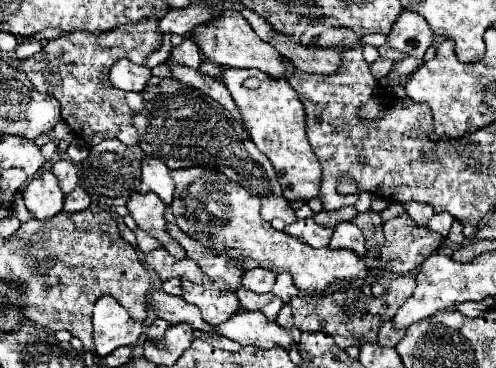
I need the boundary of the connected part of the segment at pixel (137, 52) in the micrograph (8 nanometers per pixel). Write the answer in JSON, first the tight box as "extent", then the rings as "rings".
{"extent":[18,18,162,146],"rings":[[[144,18],[144,22],[136,22],[136,24],[128,24],[128,26],[116,26],[116,30],[108,30],[108,34],[88,34],[88,32],[68,32],[62,34],[58,38],[52,38],[42,52],[38,52],[36,56],[18,60],[18,70],[22,70],[24,74],[28,74],[28,80],[32,82],[32,86],[42,92],[46,90],[48,94],[52,94],[62,108],[62,118],[64,122],[68,122],[68,126],[76,128],[72,130],[74,136],[78,140],[82,140],[88,146],[94,146],[96,142],[102,142],[106,138],[118,138],[120,142],[134,146],[140,142],[136,128],[132,126],[132,110],[126,104],[124,92],[116,90],[114,86],[104,86],[102,78],[108,76],[110,68],[114,62],[126,58],[137,65],[145,65],[146,60],[152,52],[160,50],[162,46],[162,32],[158,28],[158,18]]]}

